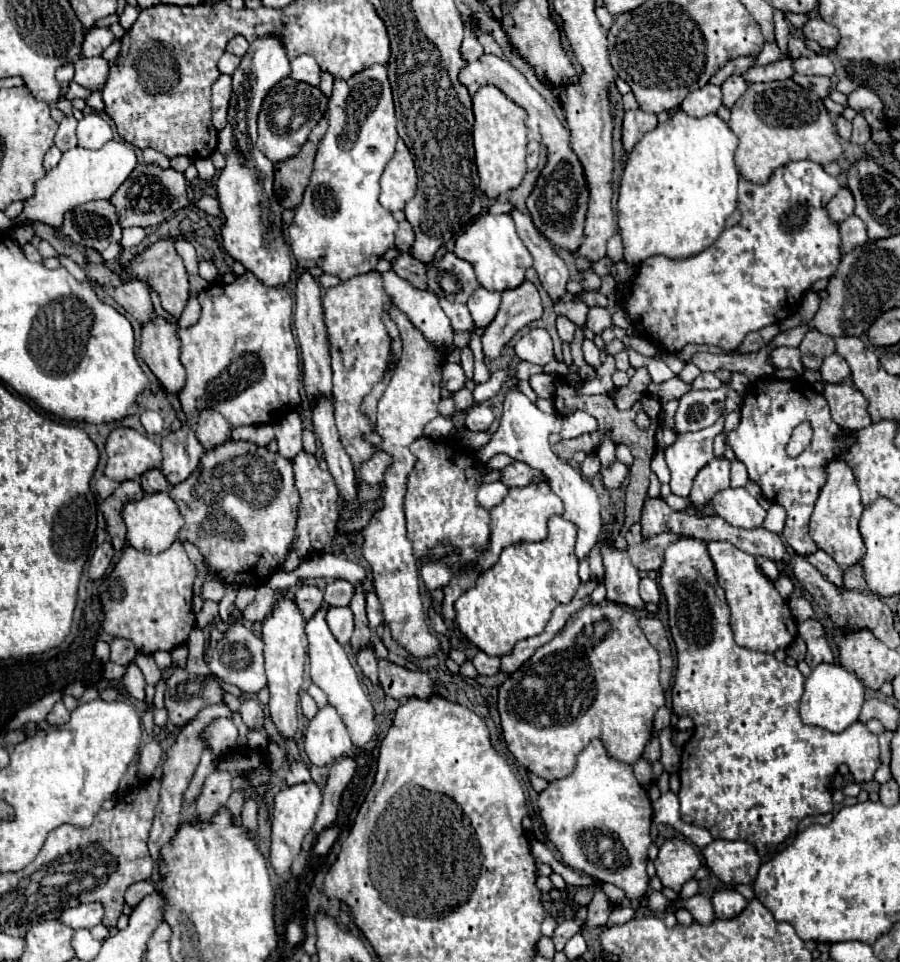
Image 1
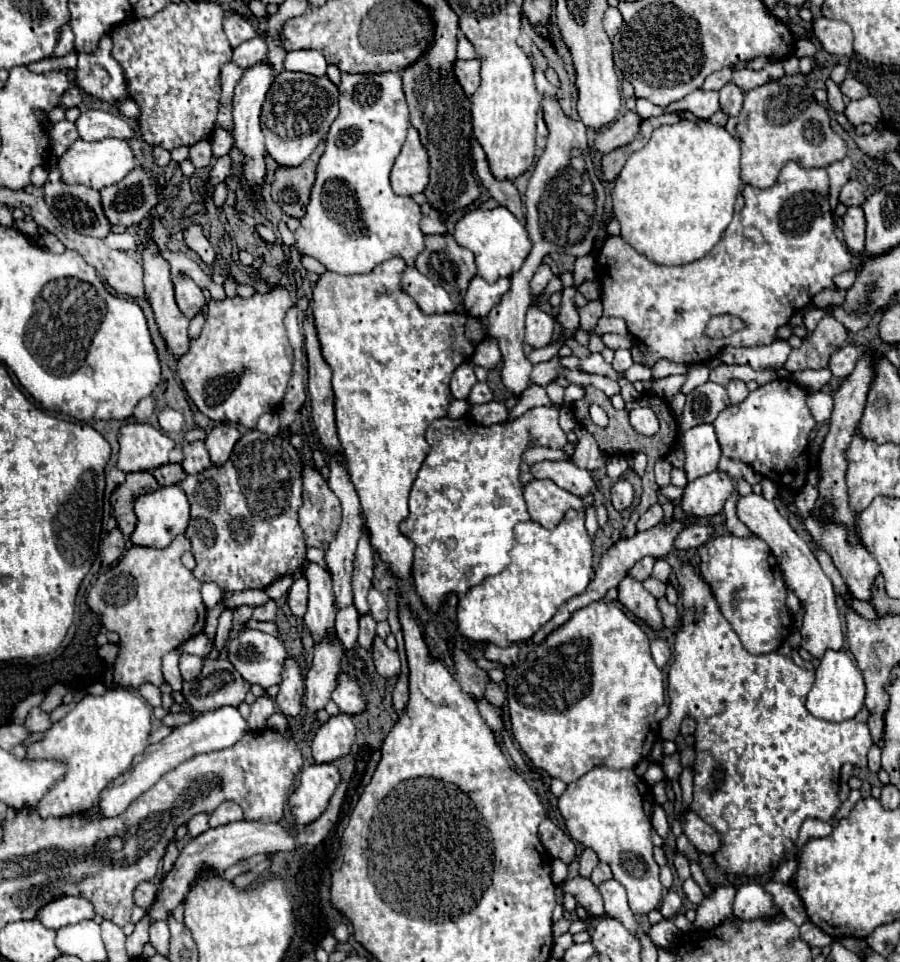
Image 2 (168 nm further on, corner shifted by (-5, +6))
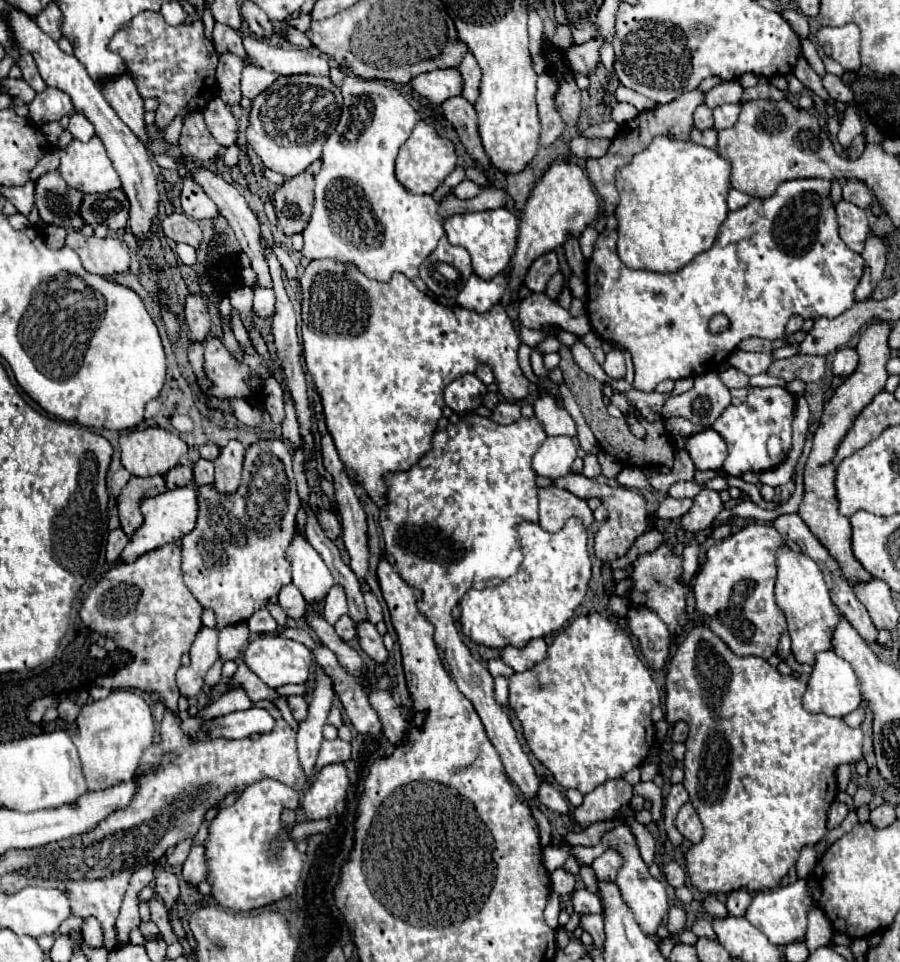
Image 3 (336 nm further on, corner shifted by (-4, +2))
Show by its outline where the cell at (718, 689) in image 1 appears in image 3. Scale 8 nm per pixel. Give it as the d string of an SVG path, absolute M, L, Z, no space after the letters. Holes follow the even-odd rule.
M696 622L694 628L688 632L686 640L678 646L676 654L670 660L670 668L666 674L666 722L674 726L678 720L688 722L690 734L686 740L686 758L684 758L684 788L690 794L690 804L696 808L702 824L704 824L704 838L700 844L692 846L686 854L688 874L692 884L702 892L730 892L738 888L748 888L752 892L758 890L772 890L780 886L782 878L788 870L796 864L800 850L806 844L816 844L824 838L826 818L832 802L836 800L838 786L836 786L836 768L840 764L856 764L862 756L862 730L850 728L844 724L842 718L830 718L824 714L810 714L802 708L802 696L806 692L806 682L794 678L792 674L780 674L774 666L770 666L764 658L756 656L736 656L728 644L718 638L710 628L702 622Z

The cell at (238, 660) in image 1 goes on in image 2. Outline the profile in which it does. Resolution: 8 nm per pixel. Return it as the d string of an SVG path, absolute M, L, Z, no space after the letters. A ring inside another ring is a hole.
M243 628L237 638L227 644L229 660L239 674L251 682L269 688L281 682L283 662L289 656L285 644L265 632Z

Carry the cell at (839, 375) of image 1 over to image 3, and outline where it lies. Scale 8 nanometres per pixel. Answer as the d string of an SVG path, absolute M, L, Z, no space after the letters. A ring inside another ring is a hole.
M842 348L836 352L834 356L834 364L832 364L832 374L840 376L840 378L848 378L858 366L858 354L854 348Z

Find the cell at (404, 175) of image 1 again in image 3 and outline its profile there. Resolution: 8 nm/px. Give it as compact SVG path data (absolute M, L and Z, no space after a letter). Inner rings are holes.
M420 120L414 126L412 136L404 142L404 146L398 152L398 158L396 158L396 178L406 188L406 192L432 194L442 184L442 180L454 170L454 166L456 166L454 144L450 140L442 138L430 124Z

